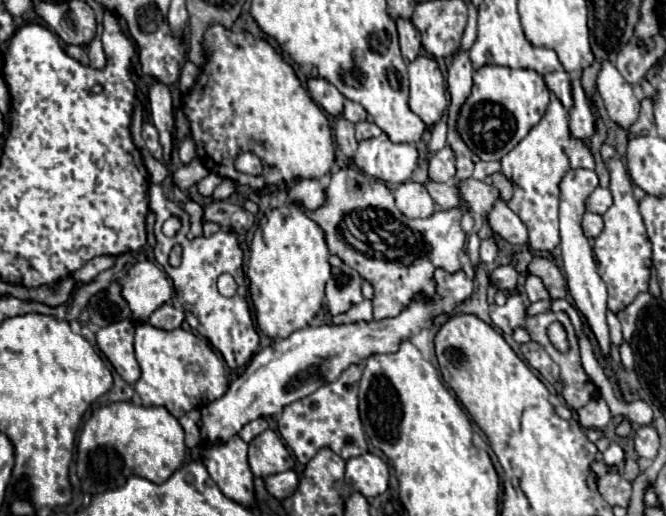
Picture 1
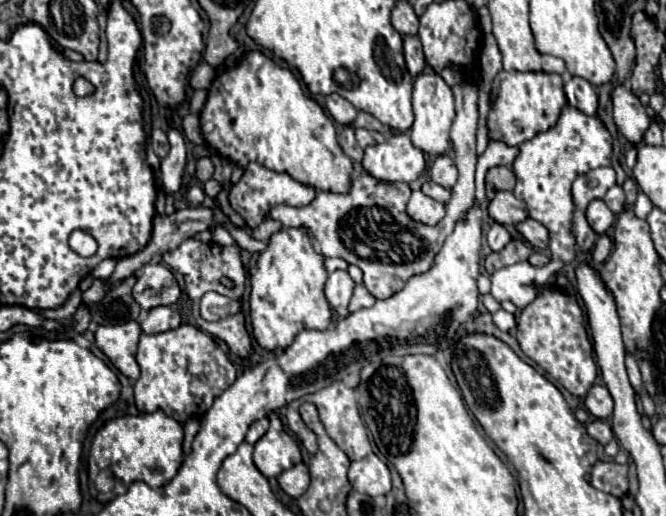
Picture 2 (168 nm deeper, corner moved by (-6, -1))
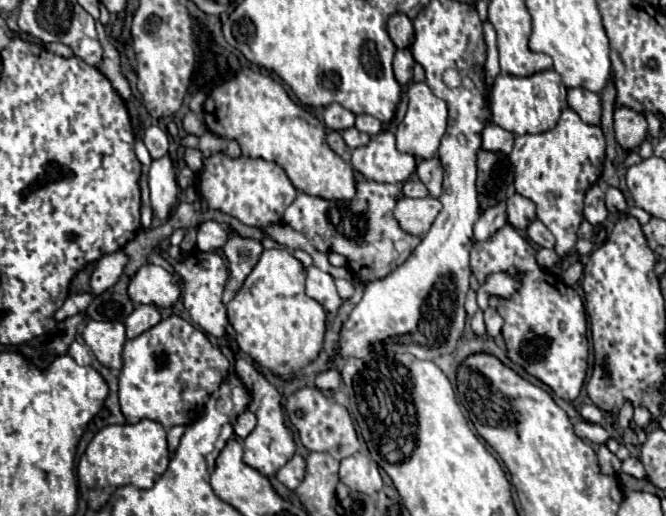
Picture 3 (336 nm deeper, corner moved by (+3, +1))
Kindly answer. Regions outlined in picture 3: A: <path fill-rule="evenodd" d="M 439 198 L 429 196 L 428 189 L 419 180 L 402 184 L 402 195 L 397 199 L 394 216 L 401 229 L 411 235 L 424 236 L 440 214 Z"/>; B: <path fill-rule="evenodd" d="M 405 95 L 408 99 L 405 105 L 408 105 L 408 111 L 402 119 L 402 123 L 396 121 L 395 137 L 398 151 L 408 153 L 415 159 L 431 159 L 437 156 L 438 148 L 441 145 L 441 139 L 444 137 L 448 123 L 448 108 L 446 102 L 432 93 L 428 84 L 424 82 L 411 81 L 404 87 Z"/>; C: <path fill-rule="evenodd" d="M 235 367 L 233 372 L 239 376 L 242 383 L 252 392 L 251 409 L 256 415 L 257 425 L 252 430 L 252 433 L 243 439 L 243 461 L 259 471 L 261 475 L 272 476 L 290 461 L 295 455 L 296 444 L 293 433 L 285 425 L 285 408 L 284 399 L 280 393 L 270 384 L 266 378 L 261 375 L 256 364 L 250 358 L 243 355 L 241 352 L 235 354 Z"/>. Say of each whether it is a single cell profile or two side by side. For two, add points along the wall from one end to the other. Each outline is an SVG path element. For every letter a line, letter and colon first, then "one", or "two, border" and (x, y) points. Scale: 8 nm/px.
A: two, border (402, 195), (410, 197), (429, 196)
B: one
C: one

